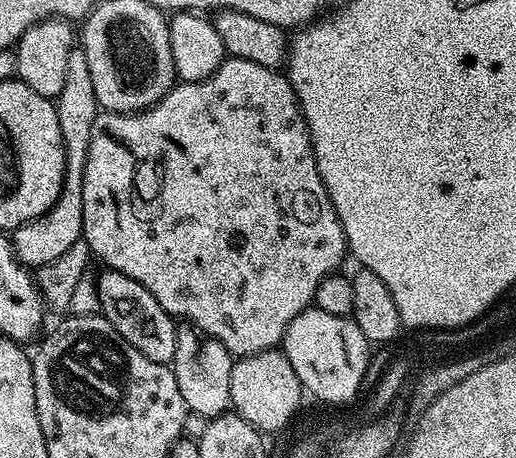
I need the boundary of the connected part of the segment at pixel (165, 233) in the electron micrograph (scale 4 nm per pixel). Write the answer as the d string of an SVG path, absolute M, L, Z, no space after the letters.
M234 56L225 58L222 66L218 66L218 70L214 70L214 74L210 74L210 78L206 78L202 82L194 82L193 84L177 83L157 104L152 105L151 108L144 109L142 112L101 111L94 118L94 130L90 130L86 170L84 171L84 181L82 182L82 222L84 223L84 235L82 238L89 244L91 255L96 260L97 258L100 259L104 263L103 267L105 269L126 274L126 278L134 278L134 282L146 286L146 290L150 290L150 294L154 294L154 298L158 298L158 306L162 306L162 310L166 310L177 321L187 322L191 327L203 333L205 337L220 340L222 346L226 346L226 350L231 352L233 357L236 358L275 349L283 341L284 331L288 329L292 319L298 314L302 314L302 310L313 307L318 286L327 276L333 275L339 269L336 267L343 262L344 256L346 260L346 253L348 252L348 243L344 237L342 222L330 202L330 194L326 194L326 186L320 177L320 166L314 158L312 139L308 133L309 129L304 121L304 116L300 112L300 104L296 101L296 95L292 86L287 75L277 74L273 69L266 66L258 66L258 62L250 62L249 60L243 60Z

